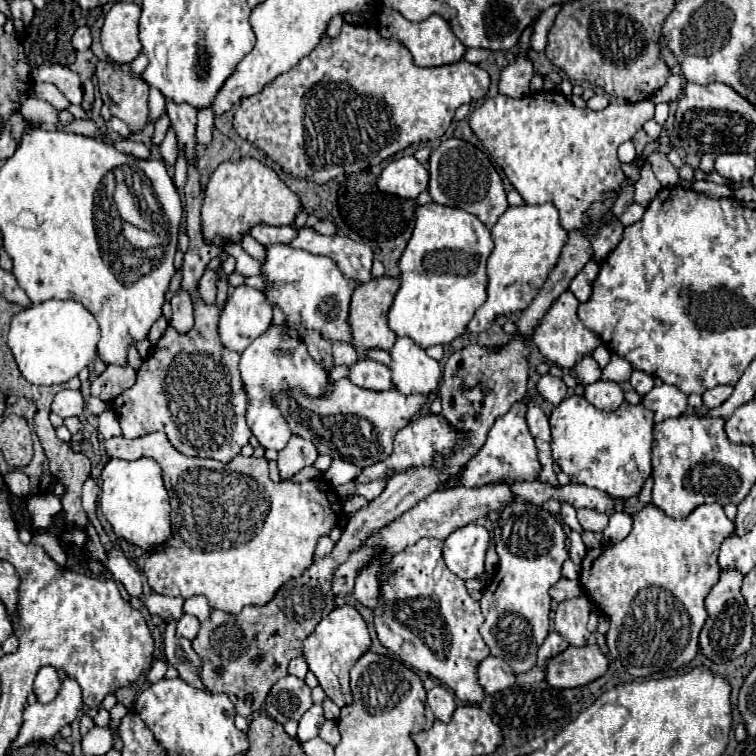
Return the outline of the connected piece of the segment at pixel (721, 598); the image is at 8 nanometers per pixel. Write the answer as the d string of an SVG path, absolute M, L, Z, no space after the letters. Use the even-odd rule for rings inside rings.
M724 569L724 571L720 571L718 583L712 587L712 591L706 597L708 621L700 631L700 649L714 663L730 661L750 649L750 641L754 637L754 621L752 621L752 613L746 607L742 593L740 593L742 581L744 581L744 575L738 569Z

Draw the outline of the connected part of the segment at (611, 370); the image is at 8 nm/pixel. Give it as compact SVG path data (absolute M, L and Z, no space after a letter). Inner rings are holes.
M612 355L610 363L602 369L602 379L608 379L608 381L616 381L616 383L622 383L622 381L628 381L630 375L632 375L632 365L626 361L626 359L620 359L620 355Z

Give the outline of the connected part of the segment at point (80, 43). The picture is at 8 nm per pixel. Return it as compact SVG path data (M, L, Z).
M78 27L74 31L74 37L72 37L72 47L76 51L86 51L90 49L92 45L92 34L91 30L88 27Z

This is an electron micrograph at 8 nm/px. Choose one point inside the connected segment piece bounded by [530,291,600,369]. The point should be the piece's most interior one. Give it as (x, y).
(560, 337)

